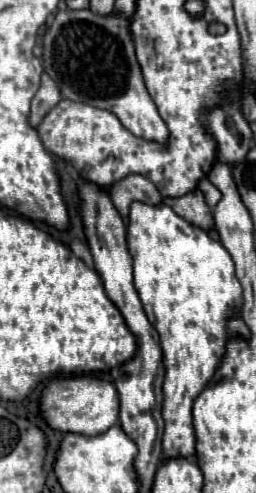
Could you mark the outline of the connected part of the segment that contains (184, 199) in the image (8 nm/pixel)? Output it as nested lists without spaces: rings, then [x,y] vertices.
[[[195,188],[189,194],[183,194],[179,198],[165,196],[163,202],[167,206],[173,206],[173,210],[177,210],[177,214],[181,214],[187,222],[193,222],[195,226],[201,226],[203,230],[213,228],[211,208],[205,204],[205,198],[203,198],[203,194],[201,194],[199,188]]]

